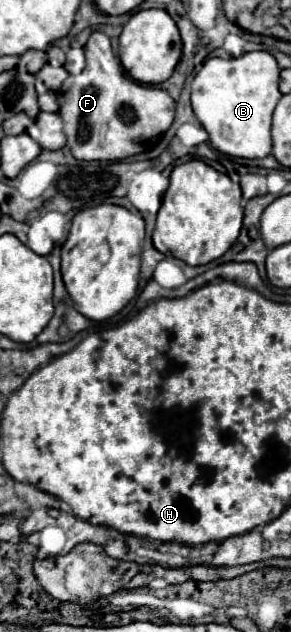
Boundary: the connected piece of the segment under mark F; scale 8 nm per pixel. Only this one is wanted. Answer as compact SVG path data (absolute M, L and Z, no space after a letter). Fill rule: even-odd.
M93 32L83 50L85 50L83 72L77 76L71 74L57 92L59 114L63 118L63 130L67 134L67 146L71 150L71 154L77 160L111 160L111 162L117 162L117 160L125 160L129 156L145 152L149 148L149 142L153 138L163 136L169 130L169 126L173 124L173 118L175 118L173 98L161 88L143 86L143 84L131 80L127 76L127 72L123 70L119 58L113 54L111 42L103 32ZM103 124L107 124L107 132L101 138L101 126Z

